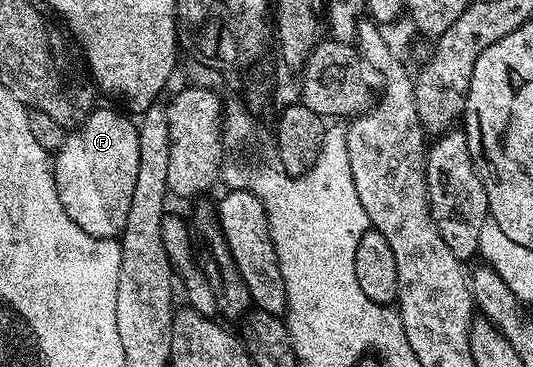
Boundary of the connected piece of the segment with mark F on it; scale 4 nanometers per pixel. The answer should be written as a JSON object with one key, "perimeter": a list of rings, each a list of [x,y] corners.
{"perimeter":[[[103,108],[93,110],[65,137],[62,148],[54,154],[52,175],[56,198],[62,200],[64,214],[90,236],[119,239],[126,224],[126,212],[130,212],[130,196],[134,196],[134,180],[138,180],[138,126],[124,114]]]}

